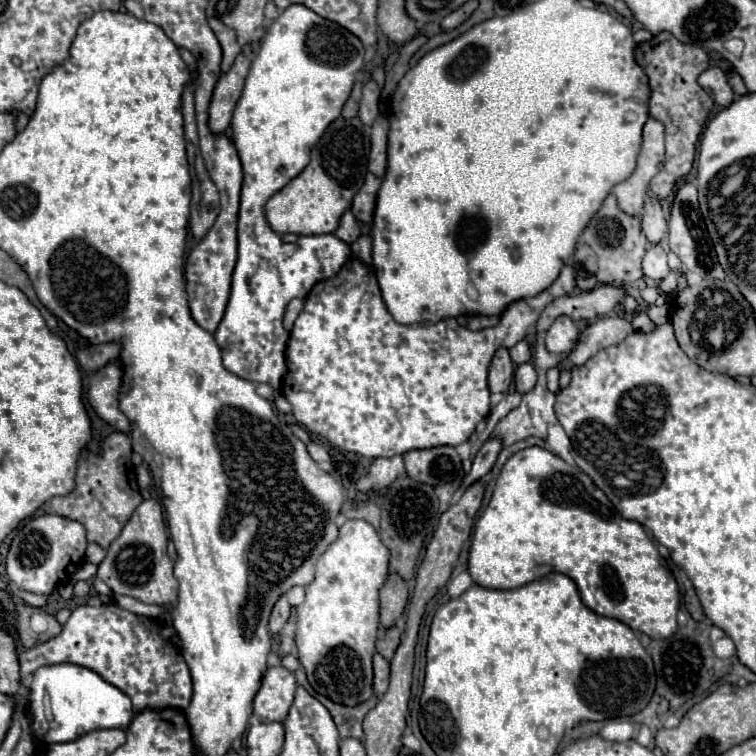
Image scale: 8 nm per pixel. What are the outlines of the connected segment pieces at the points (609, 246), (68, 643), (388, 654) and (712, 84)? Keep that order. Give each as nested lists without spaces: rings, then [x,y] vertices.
[[[613,194],[607,196],[607,200],[603,202],[601,210],[591,218],[589,226],[583,230],[583,240],[585,244],[589,244],[597,256],[597,280],[601,284],[615,284],[615,286],[623,286],[623,284],[631,284],[639,278],[643,278],[643,270],[641,270],[641,260],[649,248],[643,232],[641,232],[641,222],[639,218],[627,216],[619,206]]]
[[[103,604],[99,608],[93,606],[77,606],[69,620],[65,622],[63,630],[59,632],[59,636],[53,636],[51,640],[37,644],[35,648],[23,650],[19,652],[19,666],[21,666],[21,684],[25,684],[25,680],[41,666],[47,664],[61,664],[61,662],[71,662],[71,664],[79,664],[85,668],[95,670],[97,674],[101,674],[107,682],[111,682],[113,686],[117,686],[119,690],[123,690],[131,702],[133,702],[133,710],[141,712],[145,708],[187,708],[191,702],[191,674],[189,668],[181,656],[181,652],[161,640],[159,636],[159,624],[153,618],[145,618],[145,616],[135,616],[115,604]]]
[[[397,626],[389,628],[383,632],[383,636],[377,640],[377,652],[387,660],[391,662],[397,646],[399,646],[399,638],[401,638],[401,630]]]
[[[717,66],[707,68],[707,70],[699,76],[699,84],[701,84],[701,88],[713,98],[713,102],[715,102],[717,106],[727,108],[727,106],[735,100],[735,92],[733,92],[733,88],[731,88],[731,84],[729,84],[725,72],[723,72],[721,68],[717,68]]]

